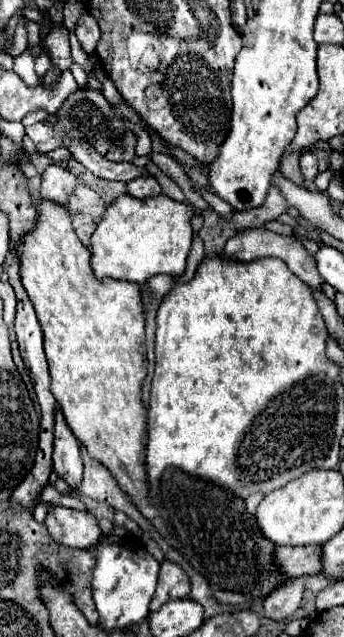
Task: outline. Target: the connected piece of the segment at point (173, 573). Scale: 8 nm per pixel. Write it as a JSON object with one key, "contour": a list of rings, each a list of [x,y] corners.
{"contour":[[[165,560],[161,564],[157,592],[151,600],[151,612],[157,612],[157,608],[167,604],[169,600],[183,600],[187,596],[189,596],[189,578],[177,564]]]}

